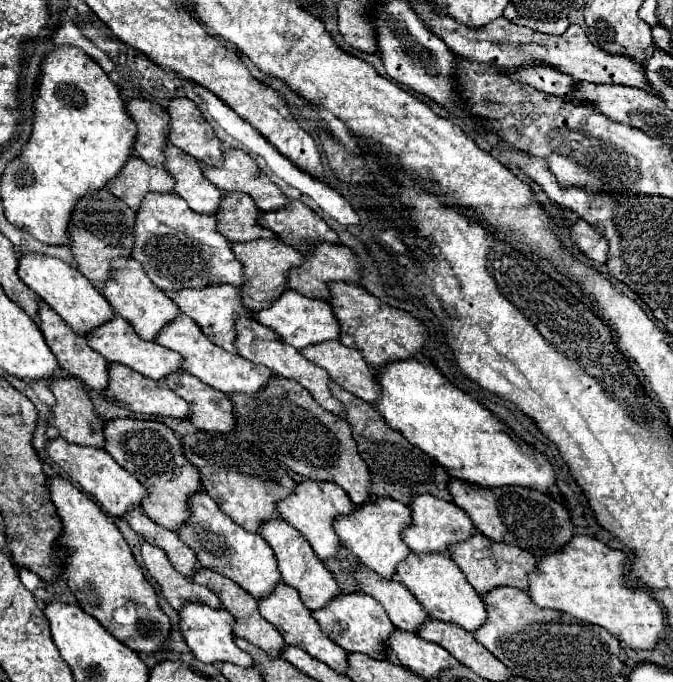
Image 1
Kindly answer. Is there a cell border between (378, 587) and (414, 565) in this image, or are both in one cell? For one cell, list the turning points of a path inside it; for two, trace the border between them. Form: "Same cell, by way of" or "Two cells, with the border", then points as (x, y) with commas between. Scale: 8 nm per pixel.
Two cells, with the border (397, 578), (398, 581), (401, 581), (408, 588), (408, 591), (411, 591), (411, 594), (423, 605), (425, 612), (427, 612), (430, 618)

